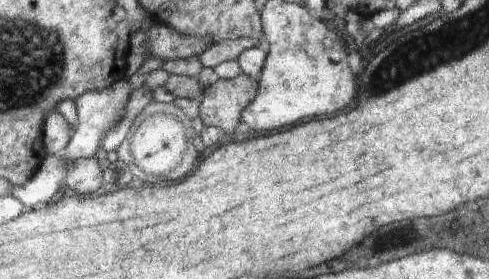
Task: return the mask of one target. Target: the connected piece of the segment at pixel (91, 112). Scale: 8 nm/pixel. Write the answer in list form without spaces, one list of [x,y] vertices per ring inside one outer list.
[[[128,76],[126,79],[117,81],[113,86],[102,91],[86,91],[84,95],[74,99],[76,109],[78,109],[78,127],[73,131],[70,143],[68,143],[68,147],[61,155],[67,159],[67,165],[80,158],[93,158],[96,152],[102,149],[101,145],[107,132],[114,130],[125,117],[132,94],[133,87],[130,76]]]

